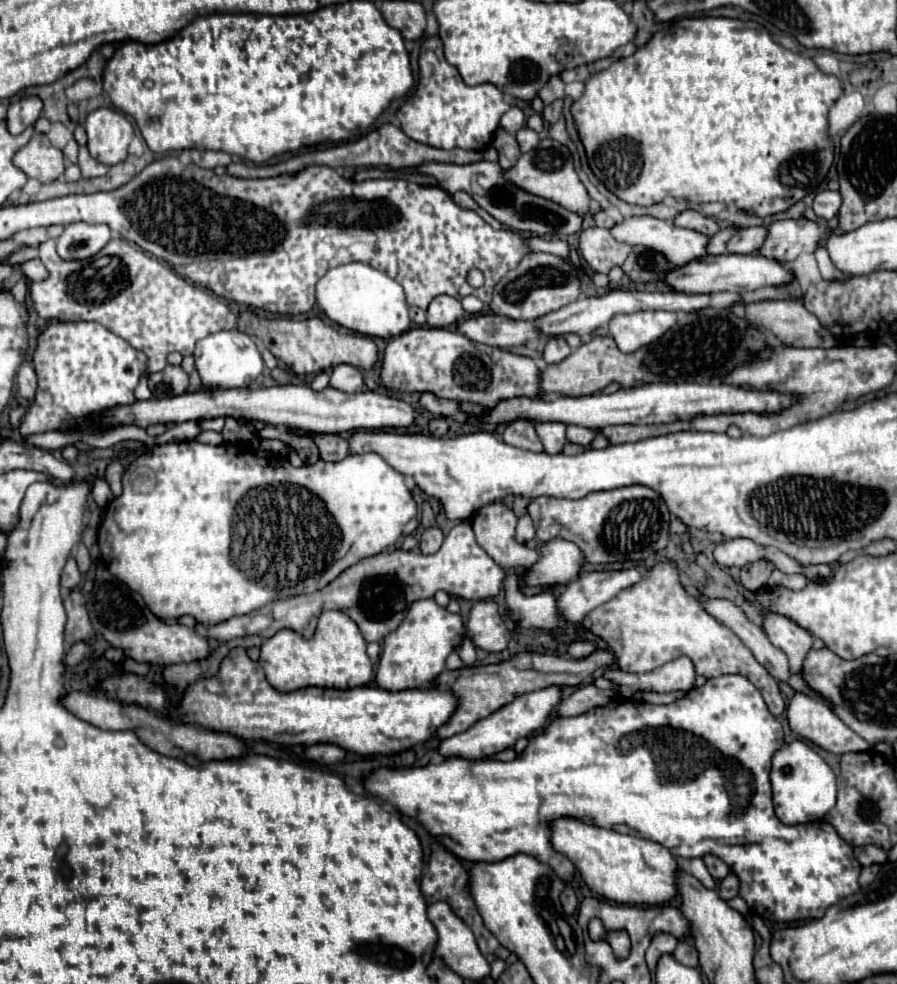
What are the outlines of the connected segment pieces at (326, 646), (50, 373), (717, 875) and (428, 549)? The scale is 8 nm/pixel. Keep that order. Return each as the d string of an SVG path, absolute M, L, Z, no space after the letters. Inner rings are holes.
M338 610L320 614L316 632L310 640L286 628L276 632L272 638L264 640L258 662L262 664L268 682L280 692L292 692L306 686L334 686L344 690L364 686L372 678L372 662L366 654L366 640L362 638L356 622Z
M54 322L38 338L38 348L34 352L34 370L38 374L38 392L30 408L20 420L22 434L36 434L48 430L66 428L70 422L80 420L88 414L104 412L116 404L132 404L134 388L140 376L146 372L146 356L132 348L124 338L112 334L98 322Z
M710 854L704 856L704 864L706 864L706 868L708 868L708 872L712 874L714 880L722 880L724 876L730 874L730 868L716 856L710 856Z
M440 528L424 530L424 534L420 538L420 552L422 554L434 554L442 546L442 540L444 540L444 534Z

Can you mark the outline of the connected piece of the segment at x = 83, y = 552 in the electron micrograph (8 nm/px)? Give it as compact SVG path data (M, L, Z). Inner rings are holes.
M78 544L76 552L74 552L74 560L78 562L78 568L80 568L80 572L82 572L82 574L84 574L84 572L88 572L88 568L90 568L92 560L90 560L90 554L88 554L88 550L86 550L86 546L84 546L84 544Z

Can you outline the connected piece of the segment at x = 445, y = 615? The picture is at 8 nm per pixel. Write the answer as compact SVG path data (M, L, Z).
M432 598L414 602L400 628L384 638L382 656L376 670L378 686L392 692L406 688L424 688L444 670L448 654L462 642L464 634L466 630L460 614L448 612L446 608L438 606Z

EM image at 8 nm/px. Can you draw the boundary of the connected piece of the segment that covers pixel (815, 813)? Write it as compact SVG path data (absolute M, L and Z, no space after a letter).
M796 740L774 754L770 782L774 792L774 810L782 824L790 826L820 820L836 804L836 776L806 742Z

